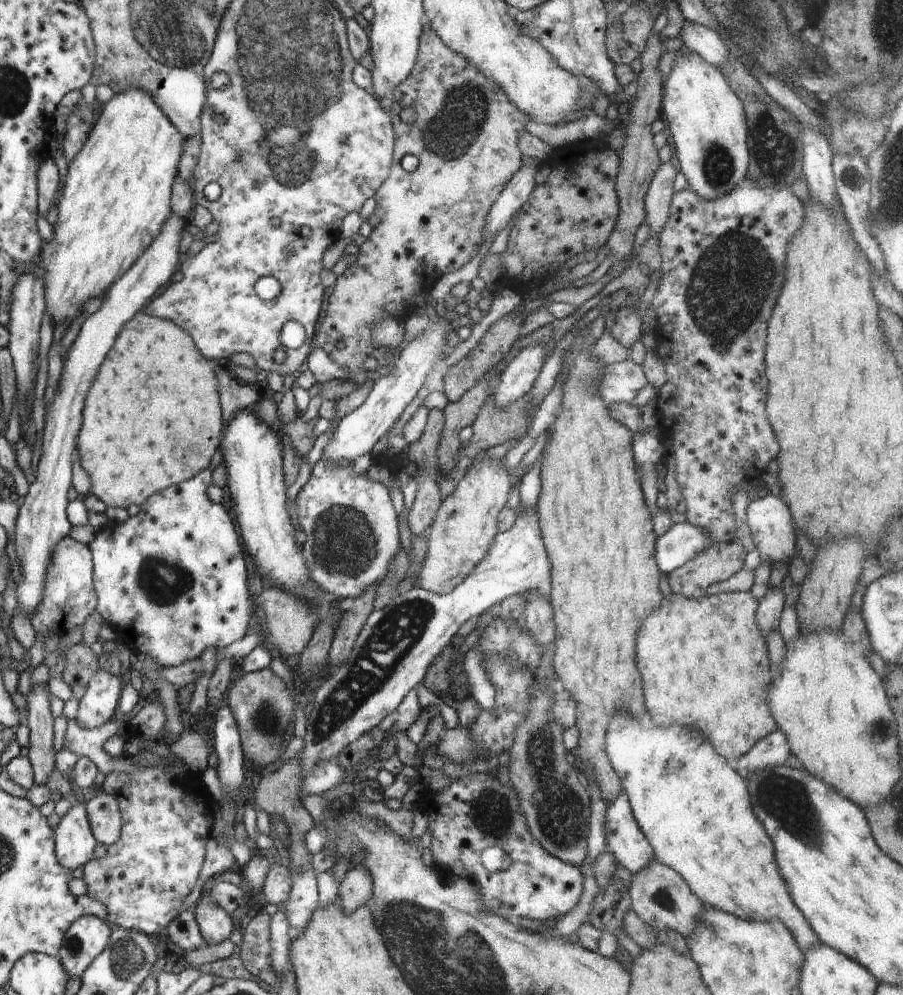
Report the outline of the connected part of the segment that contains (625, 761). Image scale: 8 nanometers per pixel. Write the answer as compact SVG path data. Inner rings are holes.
M618 708L606 730L606 754L628 796L634 820L650 842L656 858L680 874L706 906L718 908L740 920L778 920L790 930L802 952L821 943L792 900L786 880L776 864L774 844L752 810L747 784L740 773L712 748L700 730L688 726L660 728L652 724L650 716L636 720L630 712Z

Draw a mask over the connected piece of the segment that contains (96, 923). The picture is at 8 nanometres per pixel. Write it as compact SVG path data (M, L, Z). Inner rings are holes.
M96 916L81 917L65 934L58 956L66 974L80 978L109 944L110 926Z

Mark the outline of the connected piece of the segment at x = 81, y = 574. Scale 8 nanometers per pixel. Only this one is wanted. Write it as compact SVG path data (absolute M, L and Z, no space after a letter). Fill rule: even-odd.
M68 538L58 542L46 572L44 594L38 611L29 617L35 633L43 638L45 650L44 664L49 668L50 678L60 678L66 662L68 648L60 651L64 636L83 628L86 618L97 610L96 590L94 590L93 553L89 545Z

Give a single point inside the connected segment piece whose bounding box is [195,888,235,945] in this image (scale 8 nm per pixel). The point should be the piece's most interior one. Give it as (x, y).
(215, 924)

